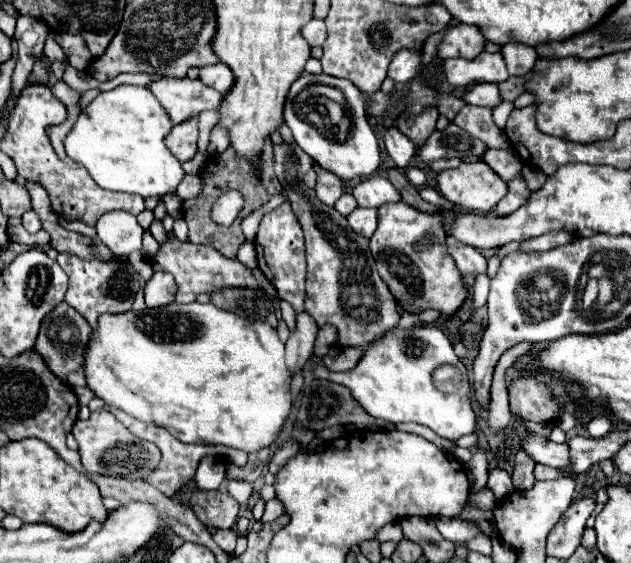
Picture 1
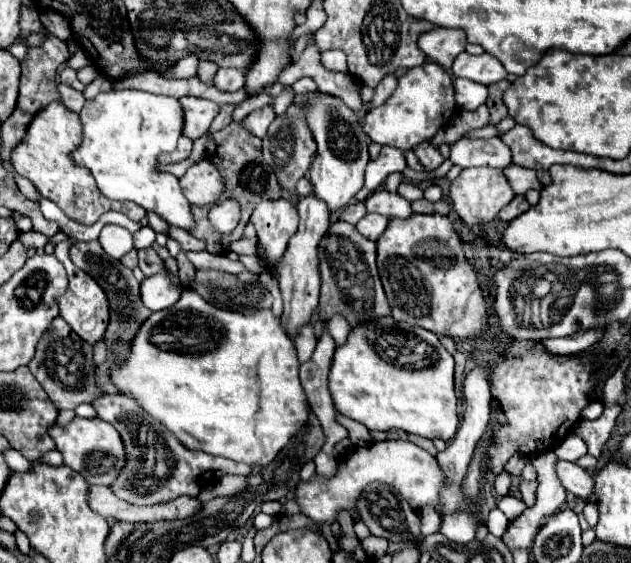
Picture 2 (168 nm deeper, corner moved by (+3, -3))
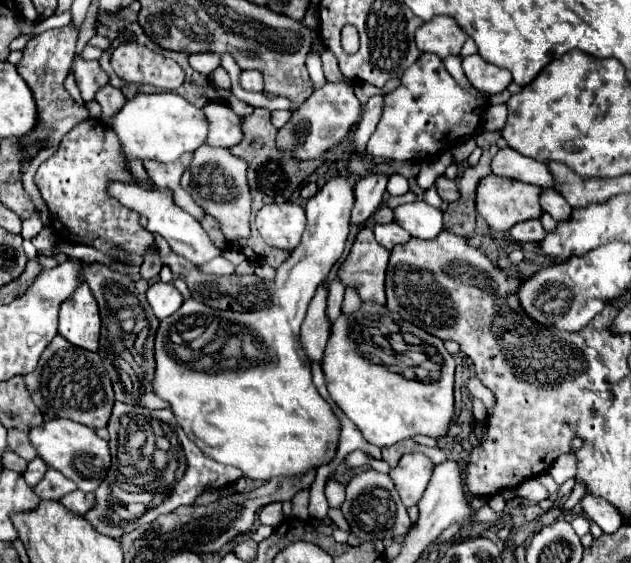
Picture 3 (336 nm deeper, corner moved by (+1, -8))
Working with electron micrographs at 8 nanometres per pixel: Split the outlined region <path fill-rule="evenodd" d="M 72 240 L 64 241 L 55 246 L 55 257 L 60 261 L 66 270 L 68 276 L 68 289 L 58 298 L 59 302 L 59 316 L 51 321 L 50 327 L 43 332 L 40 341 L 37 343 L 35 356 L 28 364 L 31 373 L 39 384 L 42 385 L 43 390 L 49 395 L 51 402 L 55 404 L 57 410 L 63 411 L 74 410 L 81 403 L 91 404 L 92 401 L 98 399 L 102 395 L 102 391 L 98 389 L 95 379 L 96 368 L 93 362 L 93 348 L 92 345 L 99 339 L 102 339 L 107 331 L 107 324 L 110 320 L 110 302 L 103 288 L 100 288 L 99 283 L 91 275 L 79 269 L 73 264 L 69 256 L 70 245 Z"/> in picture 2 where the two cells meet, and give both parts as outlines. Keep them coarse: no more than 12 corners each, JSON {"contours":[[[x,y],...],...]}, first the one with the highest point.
{"contours":[[[72,240],[55,246],[68,276],[59,316],[93,345],[110,320],[110,302],[91,275],[73,264]],[[60,316],[28,364],[57,410],[102,395],[93,348]]]}

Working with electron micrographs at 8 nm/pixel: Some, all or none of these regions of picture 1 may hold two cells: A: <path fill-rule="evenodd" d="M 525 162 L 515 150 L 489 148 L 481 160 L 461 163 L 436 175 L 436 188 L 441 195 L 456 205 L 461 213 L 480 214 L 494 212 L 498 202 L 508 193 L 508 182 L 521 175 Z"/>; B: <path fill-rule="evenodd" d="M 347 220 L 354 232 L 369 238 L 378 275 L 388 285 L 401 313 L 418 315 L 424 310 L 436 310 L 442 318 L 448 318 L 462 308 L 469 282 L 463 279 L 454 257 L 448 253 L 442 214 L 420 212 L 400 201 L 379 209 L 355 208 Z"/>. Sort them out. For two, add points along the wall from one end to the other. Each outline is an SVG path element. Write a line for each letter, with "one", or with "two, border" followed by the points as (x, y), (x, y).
A: two, border (481, 160), (485, 161), (506, 183)
B: two, border (378, 209), (377, 225), (370, 238)

